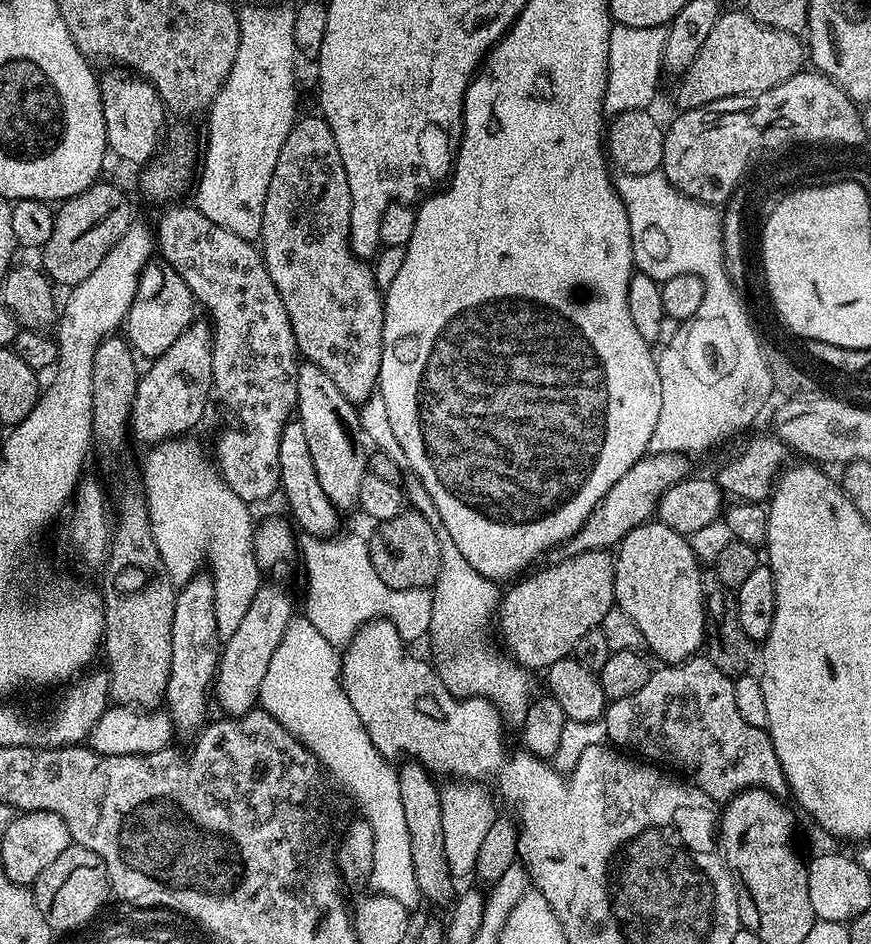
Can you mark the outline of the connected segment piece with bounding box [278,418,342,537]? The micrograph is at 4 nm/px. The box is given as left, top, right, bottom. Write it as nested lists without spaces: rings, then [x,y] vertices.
[[[298,418],[289,420],[288,425],[282,430],[282,442],[278,446],[278,462],[282,496],[284,492],[295,525],[298,528],[300,526],[299,529],[303,533],[331,537],[337,531],[335,528],[339,526],[342,516],[318,482],[318,474],[314,471],[314,462],[310,458],[310,446],[306,446],[306,434],[302,434],[302,422]]]

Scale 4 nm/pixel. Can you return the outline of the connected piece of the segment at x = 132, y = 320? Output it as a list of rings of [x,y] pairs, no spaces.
[[[160,258],[149,262],[138,278],[138,290],[134,294],[134,302],[126,321],[126,339],[132,345],[133,353],[140,358],[155,358],[170,350],[170,345],[178,339],[178,334],[182,334],[193,324],[192,308],[194,309],[192,292],[186,282],[182,282],[178,270],[174,270],[172,264],[165,264]]]

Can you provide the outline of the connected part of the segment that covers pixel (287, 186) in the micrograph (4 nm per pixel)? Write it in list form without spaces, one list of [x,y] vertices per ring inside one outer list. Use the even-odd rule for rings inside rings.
[[[301,115],[295,126],[286,134],[286,143],[282,146],[282,154],[278,154],[278,166],[274,166],[274,174],[270,178],[270,186],[266,190],[266,206],[262,214],[262,230],[260,231],[259,247],[262,249],[264,265],[282,298],[282,306],[286,306],[286,314],[290,318],[292,333],[296,339],[299,355],[309,364],[317,364],[330,379],[334,386],[342,390],[342,398],[350,403],[361,406],[377,391],[380,383],[380,363],[382,362],[382,342],[384,341],[384,298],[381,289],[376,289],[376,280],[361,257],[352,253],[348,245],[350,230],[350,186],[346,182],[346,166],[342,166],[342,154],[338,154],[338,146],[334,146],[334,134],[324,121],[323,115]]]

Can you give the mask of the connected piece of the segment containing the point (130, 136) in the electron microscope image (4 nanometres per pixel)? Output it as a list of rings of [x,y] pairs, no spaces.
[[[128,74],[125,80],[104,78],[100,80],[100,97],[104,107],[108,152],[137,166],[147,164],[161,147],[160,131],[164,128],[164,116],[166,117],[164,102],[156,87],[135,74]]]

